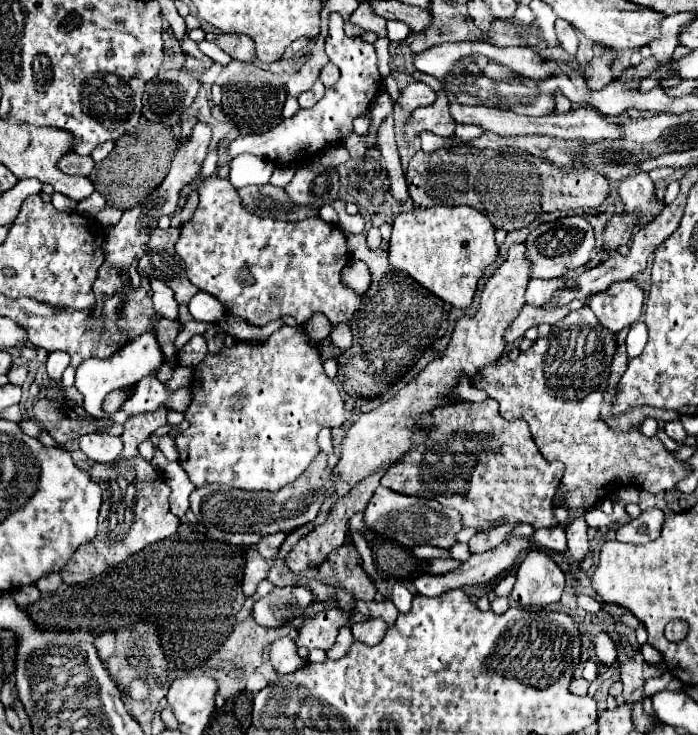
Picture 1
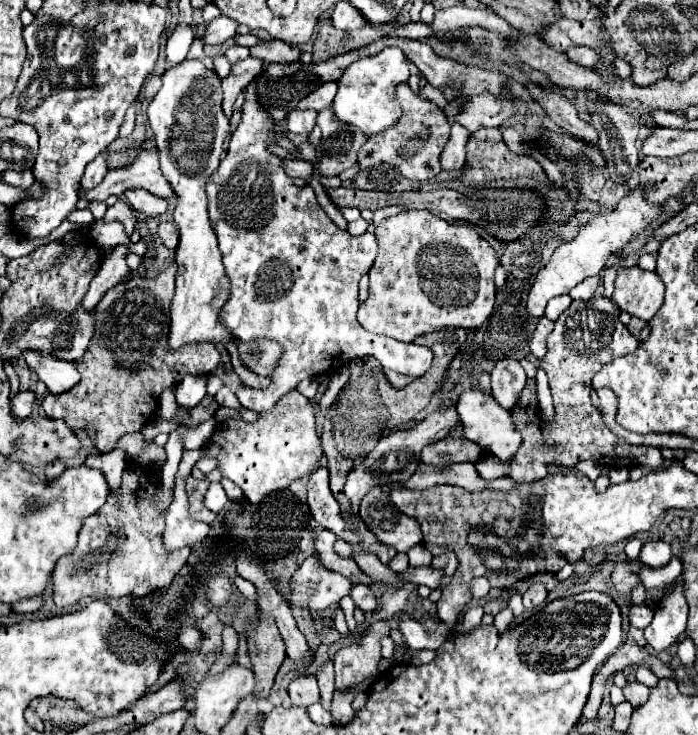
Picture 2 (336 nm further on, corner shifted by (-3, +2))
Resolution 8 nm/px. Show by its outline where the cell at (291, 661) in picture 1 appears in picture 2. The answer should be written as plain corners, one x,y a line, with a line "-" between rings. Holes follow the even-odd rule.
313,675
291,681
287,691
289,691
291,703
299,705
299,707
309,707
319,701
319,687
317,687
317,679

